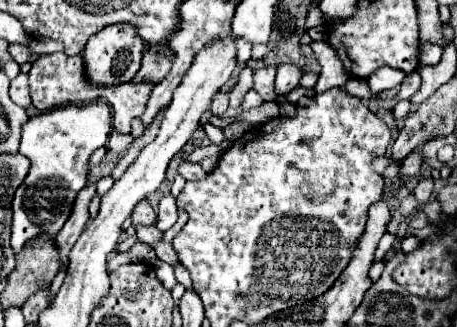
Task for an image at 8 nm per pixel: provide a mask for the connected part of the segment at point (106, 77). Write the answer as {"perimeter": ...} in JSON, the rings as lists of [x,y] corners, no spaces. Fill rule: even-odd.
{"perimeter":[[[113,24],[99,30],[85,46],[83,60],[87,68],[87,76],[95,84],[123,84],[133,80],[137,70],[141,68],[145,42],[137,36],[137,28],[133,24]]]}

